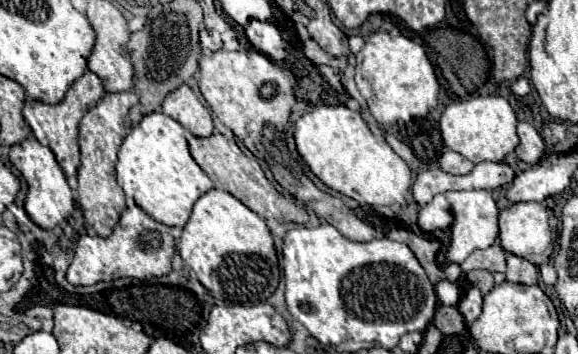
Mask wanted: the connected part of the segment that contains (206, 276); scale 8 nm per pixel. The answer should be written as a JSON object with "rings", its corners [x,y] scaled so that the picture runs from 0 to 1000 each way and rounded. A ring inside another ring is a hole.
{"rings":[[[389,537],[351,548],[317,644],[306,706],[369,842],[407,859],[452,859],[483,802],[483,740],[458,621]]]}

